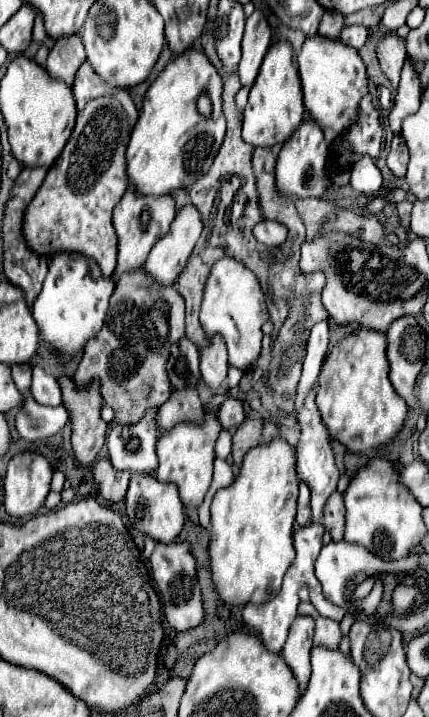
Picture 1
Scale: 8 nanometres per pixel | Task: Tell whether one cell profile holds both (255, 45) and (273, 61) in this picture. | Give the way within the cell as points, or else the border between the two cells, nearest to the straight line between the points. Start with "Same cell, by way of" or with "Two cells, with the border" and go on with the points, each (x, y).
Two cells, with the border (251, 87), (259, 76), (259, 69), (263, 64), (264, 56), (270, 49), (273, 41)

